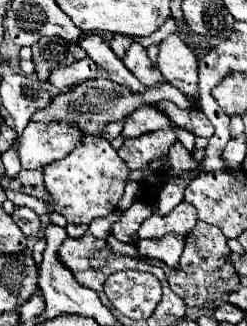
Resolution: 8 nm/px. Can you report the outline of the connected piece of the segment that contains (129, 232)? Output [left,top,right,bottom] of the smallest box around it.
[110,202,152,244]

